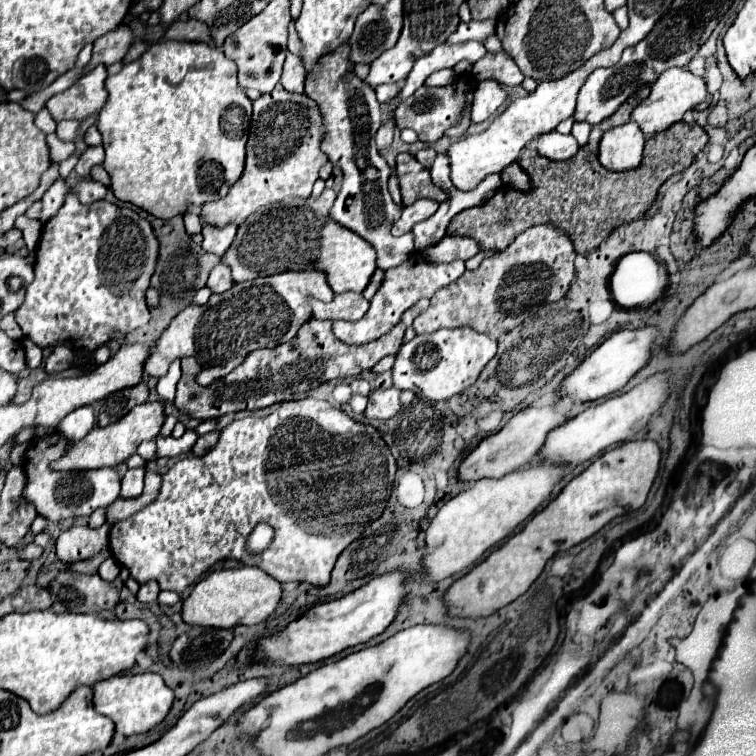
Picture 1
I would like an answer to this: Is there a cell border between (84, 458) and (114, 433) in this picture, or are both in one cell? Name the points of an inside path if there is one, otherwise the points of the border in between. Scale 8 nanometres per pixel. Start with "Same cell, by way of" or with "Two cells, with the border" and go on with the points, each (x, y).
Same cell, by way of (104, 435)

